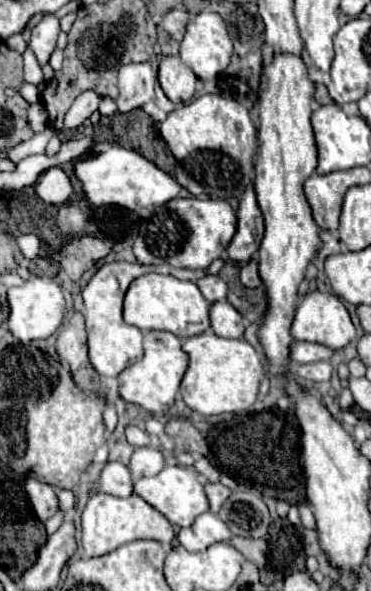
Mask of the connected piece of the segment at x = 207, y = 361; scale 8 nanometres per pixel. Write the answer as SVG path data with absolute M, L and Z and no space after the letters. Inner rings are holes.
M207 329L183 341L183 351L189 355L189 369L181 381L181 395L189 409L199 415L219 415L241 413L255 403L265 371L257 351L245 339L223 339Z

